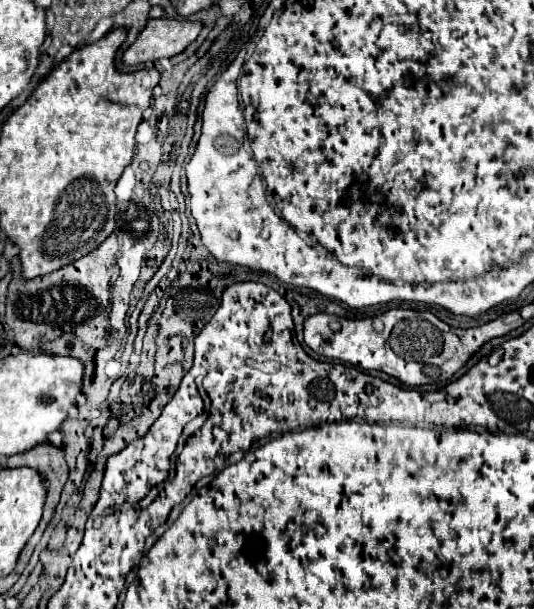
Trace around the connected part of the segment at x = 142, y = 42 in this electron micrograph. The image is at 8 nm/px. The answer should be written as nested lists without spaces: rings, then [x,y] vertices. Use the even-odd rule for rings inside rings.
[[[173,18],[149,20],[145,30],[123,54],[123,62],[139,64],[139,62],[153,62],[165,56],[167,58],[177,56],[191,42],[195,42],[201,28],[203,22],[193,20],[173,20]]]

